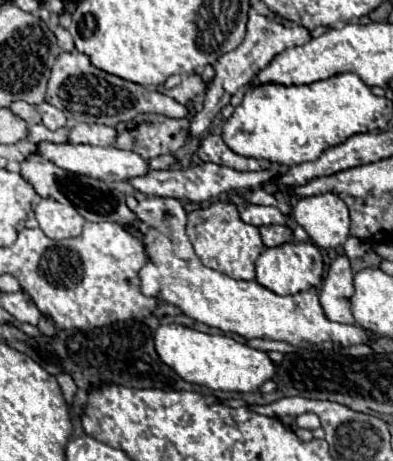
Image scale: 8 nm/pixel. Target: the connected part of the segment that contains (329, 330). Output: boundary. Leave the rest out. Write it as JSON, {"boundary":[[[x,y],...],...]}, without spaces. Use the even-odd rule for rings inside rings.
{"boundary":[[[150,196],[138,204],[134,214],[136,222],[132,224],[130,232],[144,240],[150,254],[148,266],[140,270],[142,294],[158,296],[162,302],[178,306],[186,316],[198,322],[220,328],[222,332],[234,332],[244,338],[282,340],[306,350],[338,350],[376,342],[376,336],[360,326],[328,320],[314,292],[280,296],[254,280],[240,282],[222,272],[206,268],[186,236],[186,210],[182,208],[180,200]]]}

